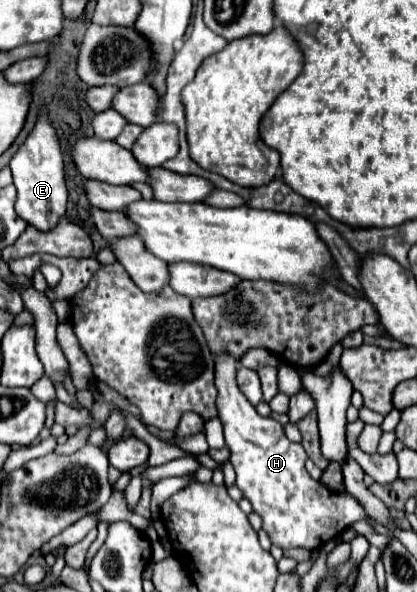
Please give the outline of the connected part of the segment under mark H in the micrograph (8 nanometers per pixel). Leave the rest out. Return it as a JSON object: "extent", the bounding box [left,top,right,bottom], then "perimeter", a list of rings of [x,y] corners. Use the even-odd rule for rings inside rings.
{"extent":[215,351,369,549],"perimeter":[[[221,351],[215,355],[215,387],[219,391],[217,411],[225,429],[225,443],[231,449],[231,463],[237,473],[237,487],[241,489],[243,497],[251,501],[253,511],[257,511],[263,517],[263,529],[269,533],[273,545],[279,545],[283,549],[291,549],[291,547],[317,549],[329,539],[337,537],[343,529],[347,529],[355,521],[361,521],[361,519],[367,521],[369,517],[365,507],[353,495],[333,493],[321,481],[313,481],[309,477],[303,465],[307,459],[303,445],[289,441],[279,421],[275,421],[273,417],[261,417],[255,411],[255,407],[247,401],[247,397],[237,387],[237,379],[235,379],[237,367],[239,367],[239,361],[227,351]]]}

